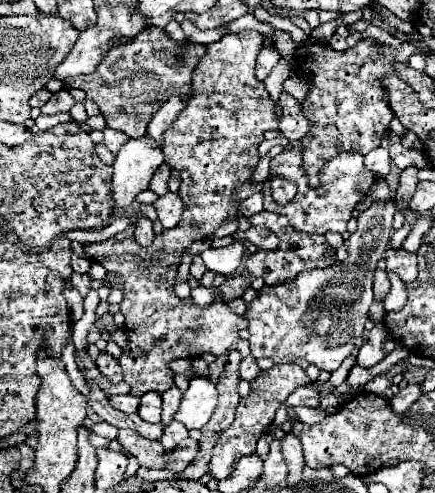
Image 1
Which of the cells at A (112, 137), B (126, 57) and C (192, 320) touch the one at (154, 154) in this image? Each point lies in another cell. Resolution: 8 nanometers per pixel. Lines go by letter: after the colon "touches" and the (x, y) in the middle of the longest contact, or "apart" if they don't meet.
A: touches (121, 146)
B: touches (139, 137)
C: touches (163, 152)

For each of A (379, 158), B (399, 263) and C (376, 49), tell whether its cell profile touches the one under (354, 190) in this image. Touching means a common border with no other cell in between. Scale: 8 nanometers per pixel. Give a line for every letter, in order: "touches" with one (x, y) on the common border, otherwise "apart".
A: touches (368, 168)
B: apart
C: touches (335, 155)

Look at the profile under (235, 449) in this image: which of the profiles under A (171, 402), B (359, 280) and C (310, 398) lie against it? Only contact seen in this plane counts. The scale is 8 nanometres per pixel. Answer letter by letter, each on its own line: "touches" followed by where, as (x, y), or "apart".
A: apart
B: touches (341, 363)
C: touches (302, 386)

